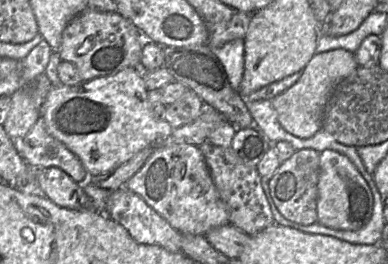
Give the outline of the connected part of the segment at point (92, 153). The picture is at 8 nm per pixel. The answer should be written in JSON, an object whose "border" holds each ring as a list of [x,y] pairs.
{"border":[[[129,67],[74,86],[53,86],[41,117],[48,132],[72,151],[93,177],[112,171],[146,147],[161,144],[173,132],[169,123],[153,115],[147,93],[141,67]]]}

